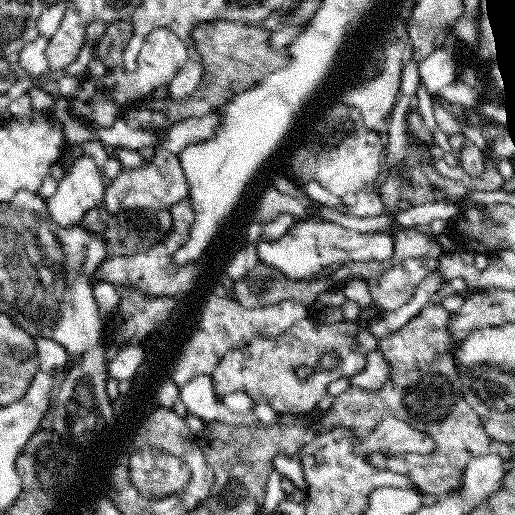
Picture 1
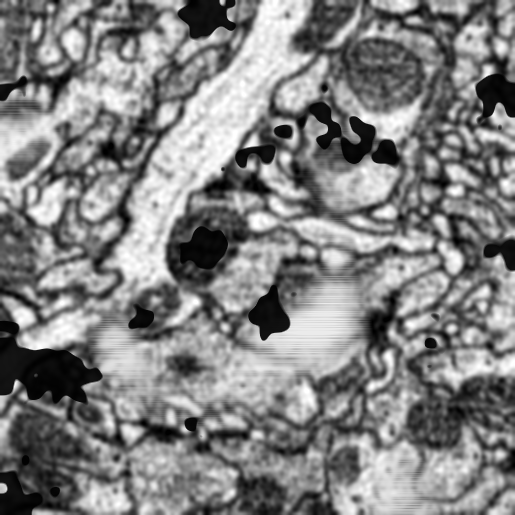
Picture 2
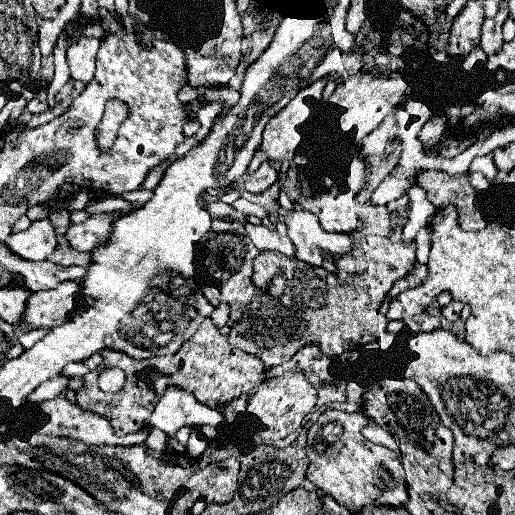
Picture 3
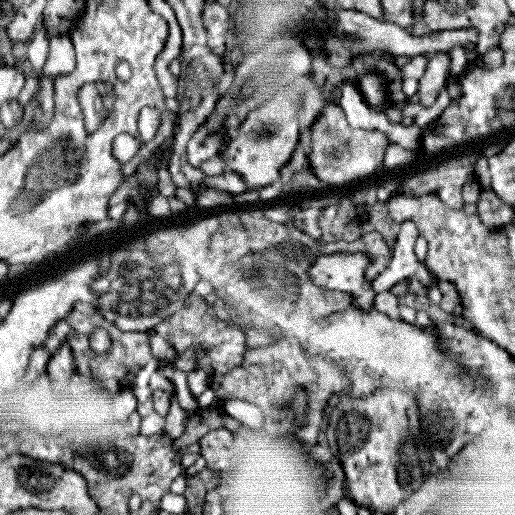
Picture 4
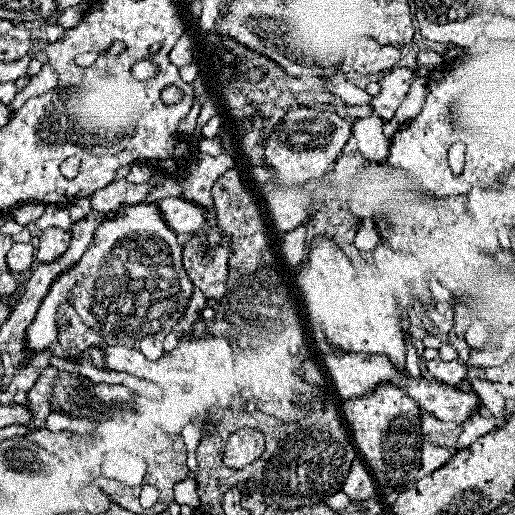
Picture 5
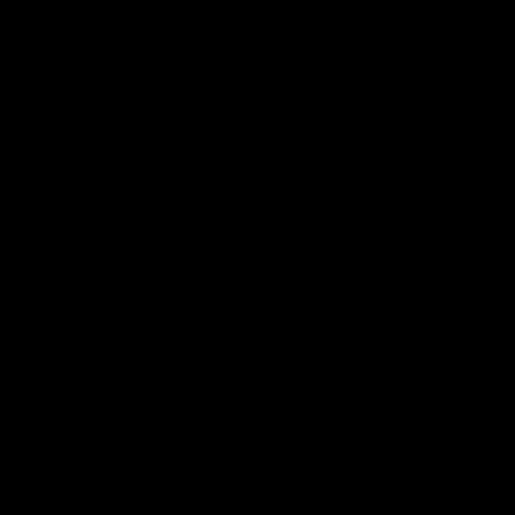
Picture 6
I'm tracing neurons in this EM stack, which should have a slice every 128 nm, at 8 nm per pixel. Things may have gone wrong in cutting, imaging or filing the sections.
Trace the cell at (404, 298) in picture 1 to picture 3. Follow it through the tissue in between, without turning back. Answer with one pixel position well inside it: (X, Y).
(418, 273)

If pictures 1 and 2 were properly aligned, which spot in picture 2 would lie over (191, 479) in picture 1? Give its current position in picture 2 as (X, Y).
(219, 487)

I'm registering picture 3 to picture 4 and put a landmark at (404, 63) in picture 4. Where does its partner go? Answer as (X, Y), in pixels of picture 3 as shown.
(417, 27)

